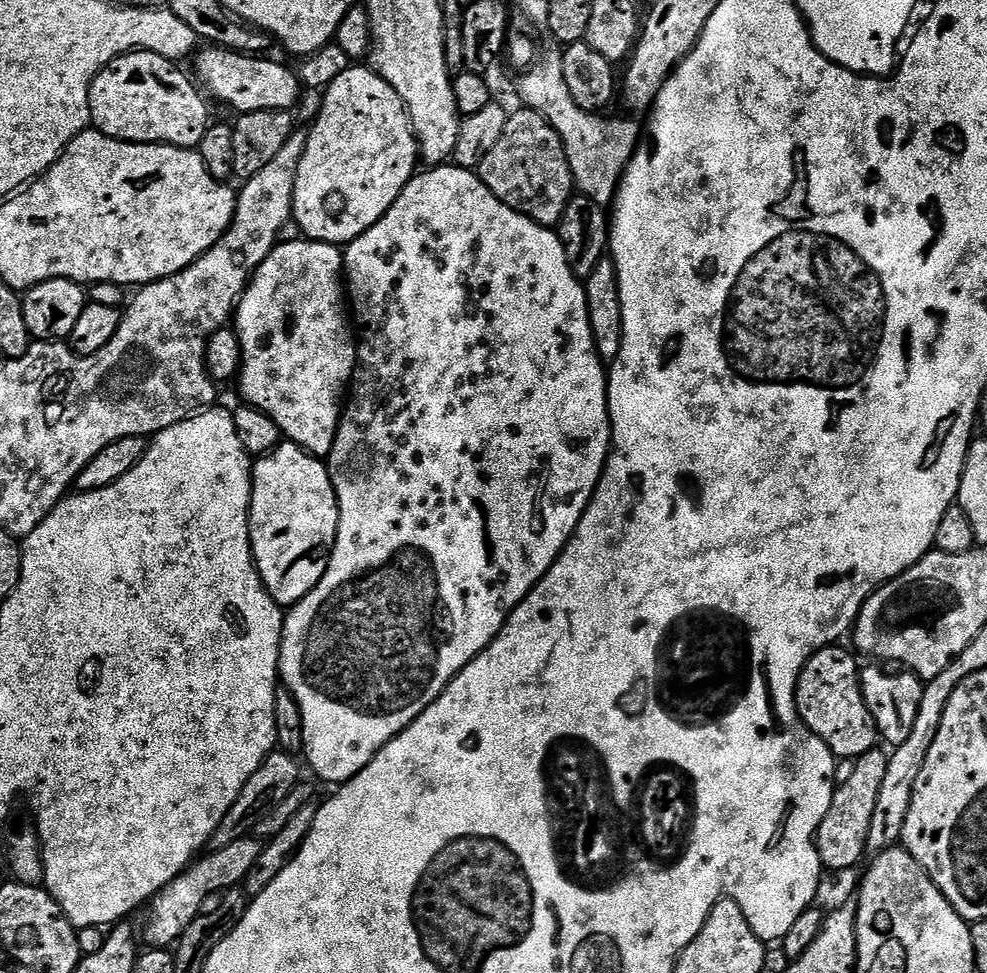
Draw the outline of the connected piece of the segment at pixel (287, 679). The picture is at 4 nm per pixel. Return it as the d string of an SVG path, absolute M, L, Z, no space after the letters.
M432 166L427 170L417 171L412 181L398 194L394 206L386 210L386 214L374 227L366 230L358 239L347 245L343 253L344 272L346 273L346 296L350 301L350 312L354 317L355 327L358 329L358 343L356 345L356 371L352 377L350 391L346 396L346 407L340 414L340 425L334 438L334 446L326 457L328 473L332 479L332 485L336 491L336 501L340 504L340 517L338 518L338 538L334 542L334 550L330 562L326 566L326 574L322 574L322 582L306 594L296 604L287 609L284 617L284 633L280 643L279 679L283 687L294 694L298 706L302 710L302 730L304 731L304 747L302 756L308 759L308 764L331 786L344 784L350 778L354 778L367 764L376 757L381 748L400 733L403 728L410 726L444 693L446 685L464 669L502 630L502 626L508 621L508 616L522 603L528 592L541 578L548 573L550 566L560 557L560 552L568 544L568 539L576 532L578 522L598 486L600 476L604 473L604 463L608 460L608 453L612 446L612 419L608 416L608 378L606 375L605 361L601 360L596 352L594 334L590 330L590 318L586 306L586 294L581 277L576 276L570 270L566 262L566 254L562 250L562 242L559 235L551 228L544 228L534 223L530 218L518 214L510 206L506 206L480 181L475 171L459 166Z

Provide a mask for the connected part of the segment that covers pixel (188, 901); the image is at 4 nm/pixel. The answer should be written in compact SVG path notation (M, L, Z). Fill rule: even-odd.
M245 838L238 842L230 842L230 846L209 851L193 860L182 874L175 876L157 896L152 897L147 909L149 912L148 921L144 924L144 936L142 932L143 943L145 940L145 945L154 948L175 945L182 933L201 916L202 902L206 902L210 894L243 885L250 870L256 867L261 847L259 839Z

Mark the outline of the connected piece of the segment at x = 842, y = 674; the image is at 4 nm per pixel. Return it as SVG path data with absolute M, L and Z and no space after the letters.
M844 646L823 648L808 659L796 683L796 709L800 715L800 721L832 751L833 756L841 761L855 762L862 754L877 747L878 733L874 718L866 706L860 689L861 665L856 665L857 657L851 651L848 653L846 649L840 647Z

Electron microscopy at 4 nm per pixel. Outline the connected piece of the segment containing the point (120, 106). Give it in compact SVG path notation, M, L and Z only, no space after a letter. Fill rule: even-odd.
M143 51L128 52L117 60L111 60L96 75L90 86L88 109L92 112L92 124L105 136L119 138L125 142L155 142L173 144L175 148L195 149L202 142L202 134L206 134L210 123L209 101L202 95L193 77L189 73L188 77L180 67L179 63L160 57L156 53Z

